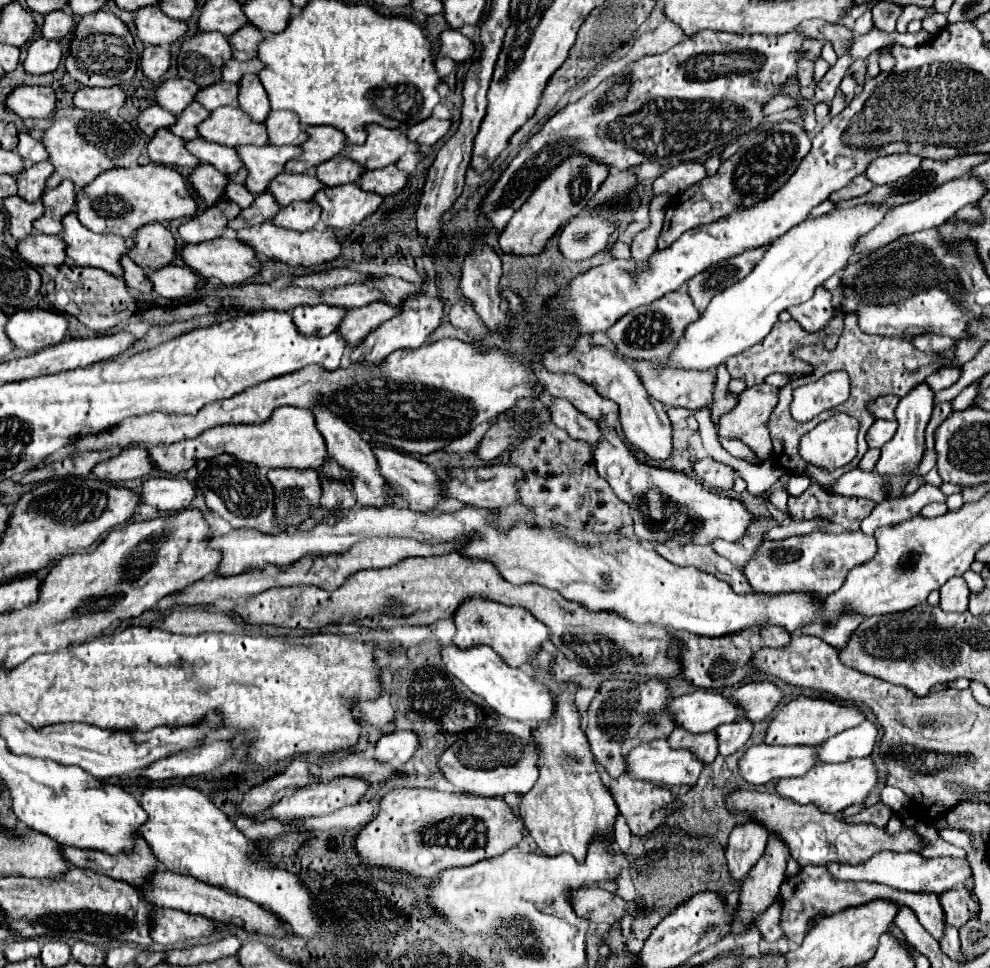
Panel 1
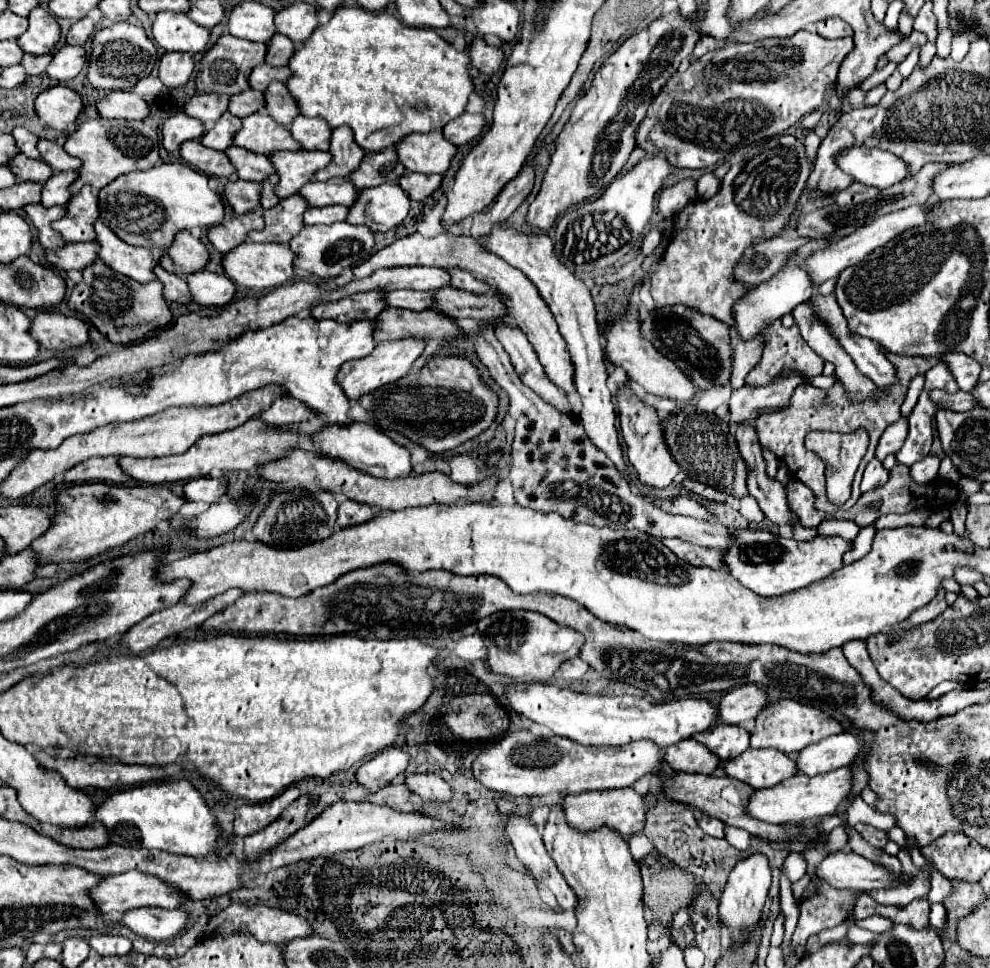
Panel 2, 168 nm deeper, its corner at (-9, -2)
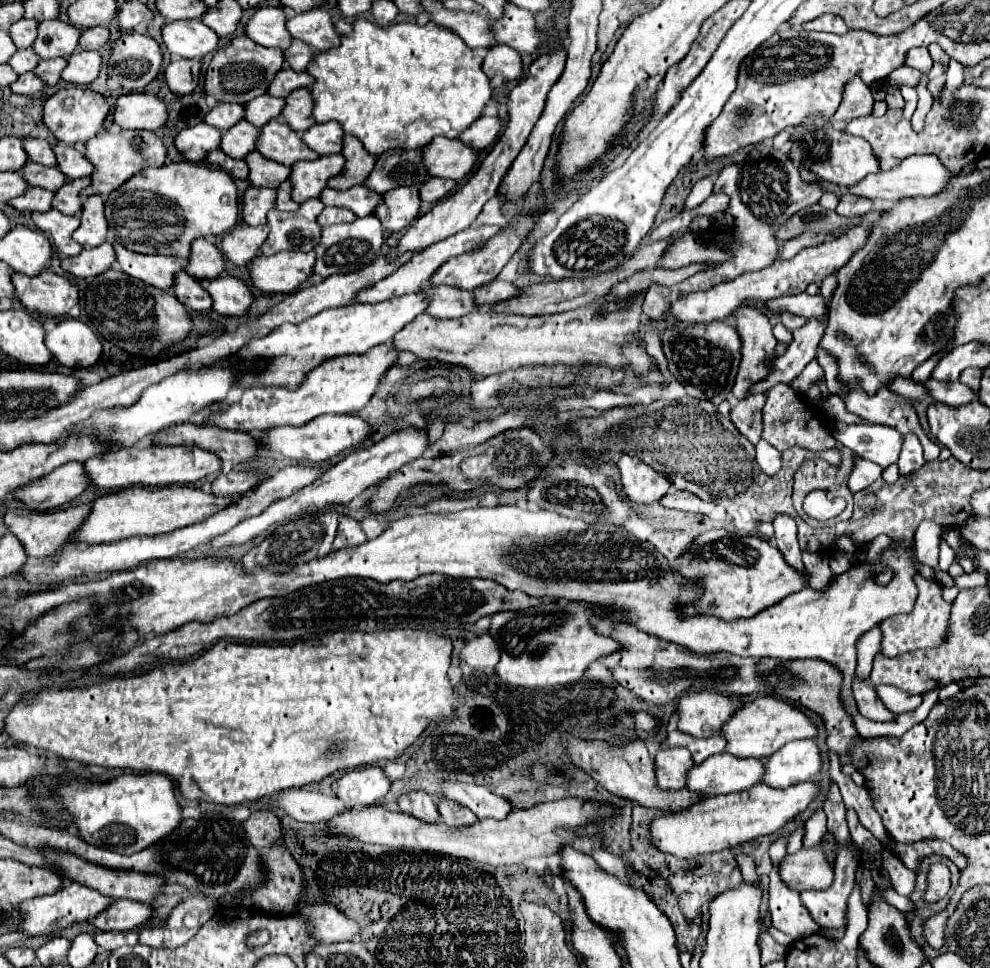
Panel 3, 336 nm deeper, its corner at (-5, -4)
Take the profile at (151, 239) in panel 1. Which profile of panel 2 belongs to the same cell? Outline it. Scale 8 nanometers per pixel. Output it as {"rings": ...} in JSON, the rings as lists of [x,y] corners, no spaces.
{"rings":[[[180,231],[174,243],[166,249],[166,255],[162,257],[160,265],[170,273],[188,277],[196,271],[202,271],[208,265],[208,259],[210,257],[204,243],[196,239],[190,231]]]}

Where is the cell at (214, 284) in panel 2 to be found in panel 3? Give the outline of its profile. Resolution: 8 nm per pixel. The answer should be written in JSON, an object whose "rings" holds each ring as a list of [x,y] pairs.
{"rings":[[[218,275],[202,283],[212,299],[212,309],[224,317],[240,317],[252,305],[252,293],[248,287],[230,275]]]}

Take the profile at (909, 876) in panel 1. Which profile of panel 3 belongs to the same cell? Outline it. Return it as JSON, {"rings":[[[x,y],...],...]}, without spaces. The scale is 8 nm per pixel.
{"rings":[[[800,849],[794,855],[786,855],[780,863],[780,875],[782,881],[794,889],[828,889],[834,881],[834,865],[830,865],[826,853],[816,849]]]}

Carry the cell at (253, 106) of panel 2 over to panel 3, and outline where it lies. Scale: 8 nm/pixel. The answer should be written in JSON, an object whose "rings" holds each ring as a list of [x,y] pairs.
{"rings":[[[260,95],[244,105],[244,119],[254,127],[260,127],[270,119],[278,117],[282,107],[284,107],[284,99],[276,99],[272,95]]]}

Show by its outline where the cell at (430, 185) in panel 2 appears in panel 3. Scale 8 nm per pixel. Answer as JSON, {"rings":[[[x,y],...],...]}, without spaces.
{"rings":[[[430,177],[424,185],[420,185],[420,199],[424,203],[436,203],[442,197],[446,197],[456,187],[456,181],[442,179],[442,177]]]}

